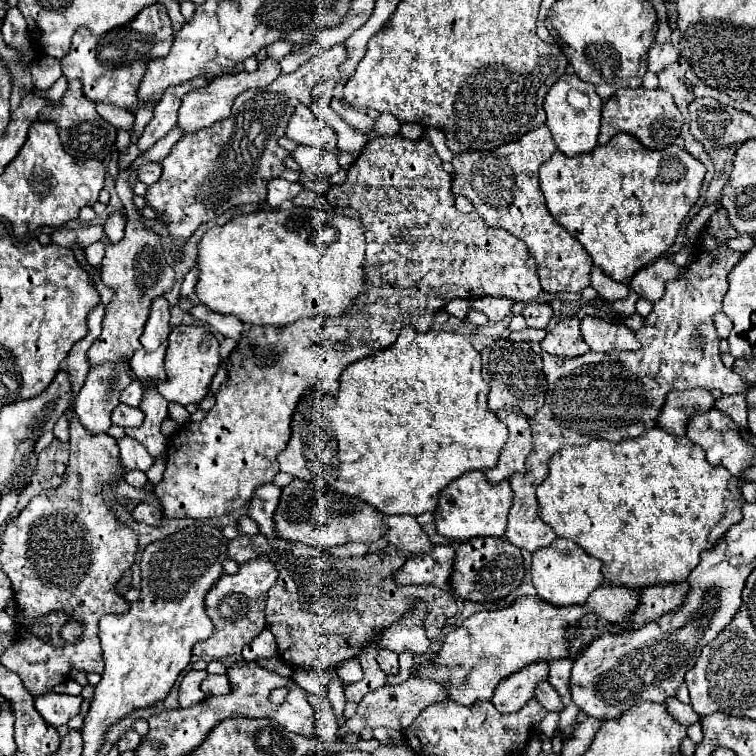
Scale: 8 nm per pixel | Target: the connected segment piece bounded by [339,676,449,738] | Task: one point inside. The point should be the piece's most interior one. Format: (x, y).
(395, 707)

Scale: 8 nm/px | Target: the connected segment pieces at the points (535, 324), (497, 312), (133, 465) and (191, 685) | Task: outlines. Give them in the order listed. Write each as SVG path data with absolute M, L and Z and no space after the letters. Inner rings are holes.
M527 302L523 316L529 328L545 328L553 318L553 308L545 302Z
M475 298L471 300L471 306L485 312L489 316L489 320L503 320L505 316L511 314L511 306L513 306L513 300L507 300L507 298Z
M123 436L121 440L117 440L117 446L121 450L121 462L125 464L127 472L129 470L143 470L143 472L147 472L155 464L153 456L135 438Z
M189 670L183 676L183 682L179 686L179 706L181 708L189 708L205 698L205 694L201 694L201 688L199 688L205 676L207 676L205 670Z

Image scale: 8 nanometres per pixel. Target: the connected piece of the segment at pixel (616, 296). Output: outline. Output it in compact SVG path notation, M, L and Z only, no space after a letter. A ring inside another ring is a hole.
M593 266L593 270L591 270L591 286L597 290L597 294L601 294L609 302L621 300L621 298L625 298L629 294L629 286L627 284L611 280L597 266Z

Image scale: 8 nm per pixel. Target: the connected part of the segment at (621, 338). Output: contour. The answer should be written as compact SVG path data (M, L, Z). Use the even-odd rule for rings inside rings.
M586 316L581 320L581 333L593 352L641 348L641 342L631 328L615 324L611 320L601 320L597 316Z

